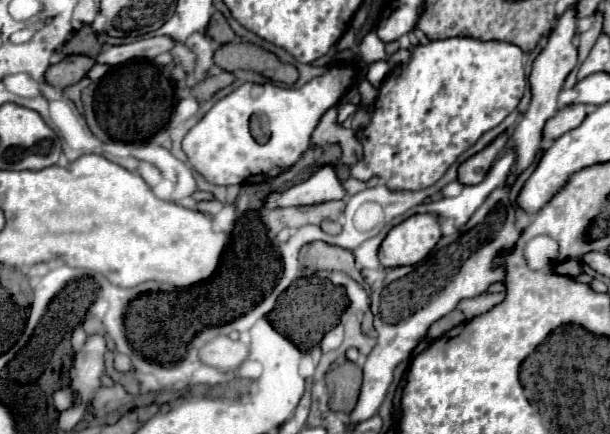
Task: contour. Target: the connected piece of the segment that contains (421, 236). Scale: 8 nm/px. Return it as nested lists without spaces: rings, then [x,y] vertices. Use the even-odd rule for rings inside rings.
[[[430,213],[412,215],[390,229],[382,241],[380,261],[384,267],[416,265],[430,253],[430,249],[434,249],[440,237],[442,231],[438,217]]]

